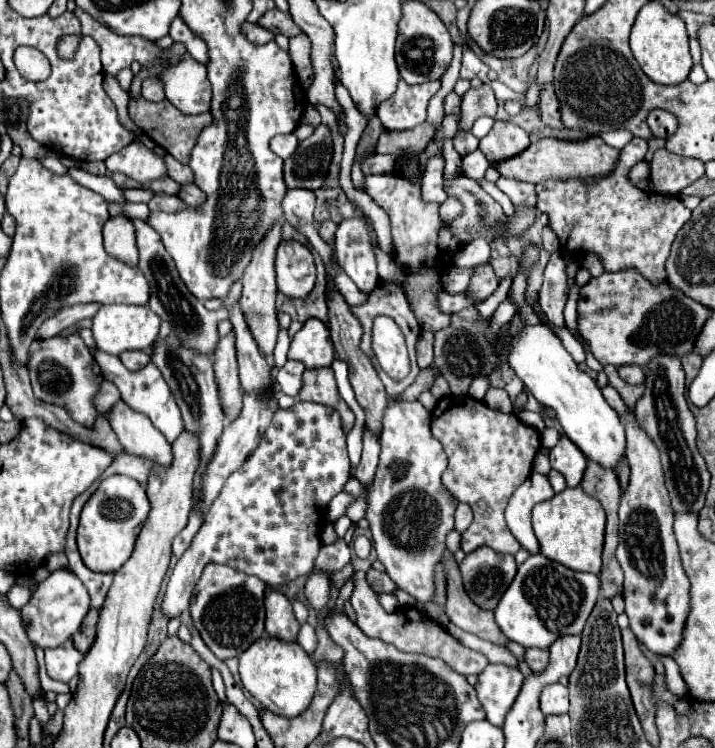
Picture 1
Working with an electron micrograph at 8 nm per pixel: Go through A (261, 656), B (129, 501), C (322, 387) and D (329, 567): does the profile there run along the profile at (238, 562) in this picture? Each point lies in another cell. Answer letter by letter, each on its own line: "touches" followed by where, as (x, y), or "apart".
A: apart
B: apart
C: touches (330, 406)
D: touches (317, 556)

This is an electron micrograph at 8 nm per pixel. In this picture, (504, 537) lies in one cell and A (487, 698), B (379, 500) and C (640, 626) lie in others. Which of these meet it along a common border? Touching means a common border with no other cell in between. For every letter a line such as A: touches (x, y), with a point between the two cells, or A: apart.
A: apart
B: touches (447, 459)
C: apart

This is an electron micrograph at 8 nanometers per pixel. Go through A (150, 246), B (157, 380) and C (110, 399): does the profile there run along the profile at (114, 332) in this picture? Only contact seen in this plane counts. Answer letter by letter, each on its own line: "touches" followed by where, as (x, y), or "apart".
A: touches (154, 313)
B: touches (107, 352)
C: apart

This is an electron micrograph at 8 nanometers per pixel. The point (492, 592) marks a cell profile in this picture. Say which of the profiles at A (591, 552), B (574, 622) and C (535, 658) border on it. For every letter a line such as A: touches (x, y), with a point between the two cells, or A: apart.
A: apart
B: touches (506, 589)
C: apart

